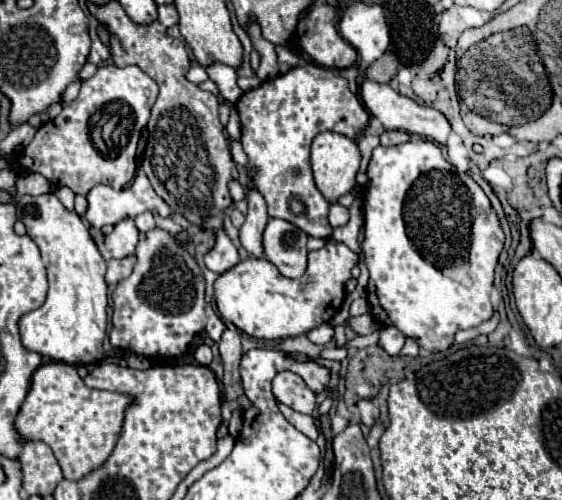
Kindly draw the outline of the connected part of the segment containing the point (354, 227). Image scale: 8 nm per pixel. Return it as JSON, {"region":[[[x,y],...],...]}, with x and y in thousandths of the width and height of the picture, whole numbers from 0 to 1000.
{"region":[[[635,394],[621,418],[625,438],[614,454],[603,454],[589,466],[593,482],[607,482],[614,490],[621,490],[628,502],[642,506],[642,490],[639,490],[639,466],[642,466],[642,450],[646,450],[646,402]]]}

